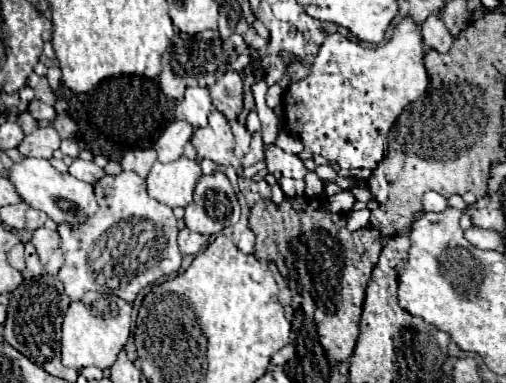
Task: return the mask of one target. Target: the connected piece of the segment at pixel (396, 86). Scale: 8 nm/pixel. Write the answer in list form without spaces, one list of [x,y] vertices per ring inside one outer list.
[[[402,18],[402,22],[400,22],[398,26],[394,26],[392,38],[390,38],[384,46],[376,46],[376,48],[368,48],[368,46],[362,44],[362,42],[354,42],[354,40],[342,36],[340,32],[334,32],[334,34],[330,34],[330,36],[324,40],[324,44],[320,46],[320,50],[318,50],[318,54],[316,54],[316,58],[314,58],[314,62],[312,62],[312,66],[310,66],[308,76],[302,78],[302,80],[298,80],[298,82],[292,82],[292,84],[288,86],[288,90],[284,92],[284,100],[282,100],[282,110],[284,110],[284,112],[282,112],[282,124],[284,124],[284,130],[286,130],[288,134],[296,136],[296,138],[304,144],[304,150],[298,154],[300,160],[308,160],[308,158],[314,158],[314,156],[320,154],[320,156],[324,156],[330,164],[338,164],[340,168],[346,168],[346,170],[354,170],[354,168],[370,168],[370,170],[374,170],[374,168],[382,162],[382,158],[386,156],[386,150],[388,150],[388,134],[390,134],[392,124],[396,122],[396,118],[400,116],[400,112],[402,112],[410,102],[418,100],[418,98],[426,92],[426,88],[428,88],[428,84],[430,84],[430,82],[428,82],[426,68],[424,68],[424,40],[422,40],[420,28],[422,28],[422,26],[416,26],[416,22],[412,22],[412,18]]]

